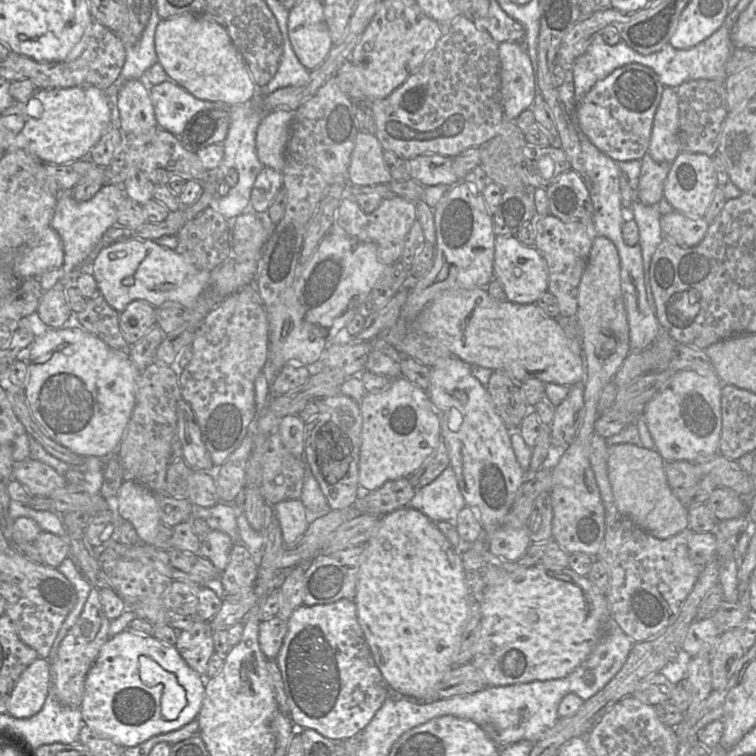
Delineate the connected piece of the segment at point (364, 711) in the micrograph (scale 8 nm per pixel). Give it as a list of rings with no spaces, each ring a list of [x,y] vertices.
[[[344,598],[329,604],[298,607],[288,620],[288,631],[276,662],[295,727],[313,729],[333,741],[344,741],[363,730],[390,696],[358,622],[354,600]]]

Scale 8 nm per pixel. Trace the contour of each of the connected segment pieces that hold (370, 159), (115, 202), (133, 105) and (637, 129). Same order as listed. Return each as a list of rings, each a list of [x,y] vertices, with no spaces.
[[[358,132],[348,168],[349,184],[368,186],[393,181],[391,172],[384,166],[383,152],[375,135]]]
[[[106,184],[88,201],[75,201],[70,191],[63,191],[57,196],[57,203],[50,227],[60,236],[63,243],[64,274],[70,273],[84,264],[92,250],[111,227],[117,225],[117,209],[125,194],[123,186]]]
[[[132,79],[120,88],[116,106],[119,111],[119,128],[125,137],[137,137],[157,126],[149,88],[141,80]]]
[[[630,63],[597,81],[577,104],[580,127],[591,143],[616,162],[641,160],[648,153],[652,125],[664,90],[649,67]]]

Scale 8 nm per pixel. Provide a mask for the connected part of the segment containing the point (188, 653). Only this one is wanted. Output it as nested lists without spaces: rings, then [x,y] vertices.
[[[198,620],[190,630],[178,631],[175,647],[186,663],[205,678],[209,659],[215,653],[209,622]]]

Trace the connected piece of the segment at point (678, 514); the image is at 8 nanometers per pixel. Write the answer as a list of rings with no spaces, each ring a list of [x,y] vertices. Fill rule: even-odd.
[[[630,443],[608,446],[608,478],[617,510],[658,539],[670,538],[688,528],[687,506],[672,494],[664,464],[665,461],[656,450]]]

